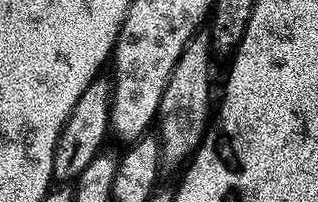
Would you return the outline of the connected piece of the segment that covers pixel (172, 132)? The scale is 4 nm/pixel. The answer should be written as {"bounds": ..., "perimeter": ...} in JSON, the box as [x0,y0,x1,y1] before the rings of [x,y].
{"bounds":[155,34,213,172],"perimeter":[[[208,34],[192,35],[175,69],[171,69],[167,89],[163,89],[155,120],[155,131],[161,140],[161,166],[166,172],[175,170],[177,166],[180,168],[193,158],[197,147],[205,139],[205,132],[211,126],[209,74],[213,71],[213,63],[209,60],[209,55],[211,56],[211,40]]]}

